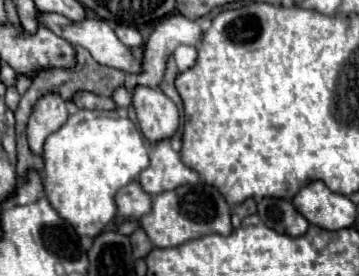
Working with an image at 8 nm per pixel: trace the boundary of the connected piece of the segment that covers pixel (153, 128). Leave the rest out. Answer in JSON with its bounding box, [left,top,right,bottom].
[132,86,178,144]

